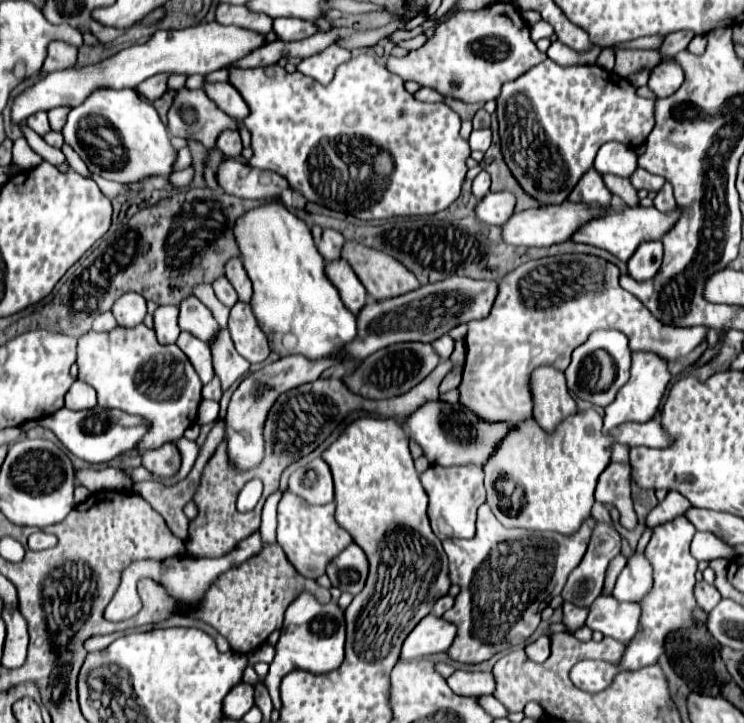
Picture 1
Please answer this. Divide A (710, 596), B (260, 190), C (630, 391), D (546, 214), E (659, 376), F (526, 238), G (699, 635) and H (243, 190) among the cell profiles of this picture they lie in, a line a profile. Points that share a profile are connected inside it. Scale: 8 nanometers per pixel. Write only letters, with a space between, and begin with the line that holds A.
A
B H
C E
D F
G

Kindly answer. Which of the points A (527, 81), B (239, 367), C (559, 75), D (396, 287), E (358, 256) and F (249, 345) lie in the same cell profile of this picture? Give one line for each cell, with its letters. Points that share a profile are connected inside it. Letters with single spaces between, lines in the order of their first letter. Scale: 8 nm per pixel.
A C
B
D E
F

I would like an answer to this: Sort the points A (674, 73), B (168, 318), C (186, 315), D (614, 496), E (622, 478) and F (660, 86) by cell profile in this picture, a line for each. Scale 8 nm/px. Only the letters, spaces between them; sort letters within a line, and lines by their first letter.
A F
B
C
D E

